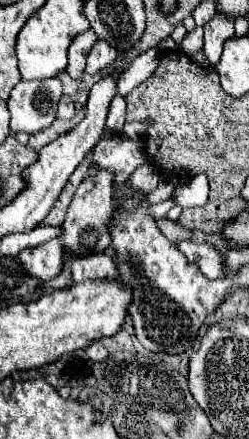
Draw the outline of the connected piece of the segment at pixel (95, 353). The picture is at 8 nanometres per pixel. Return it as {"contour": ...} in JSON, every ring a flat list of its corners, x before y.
{"contour":[[101,341,91,343,85,351,87,351,87,357,89,357,89,359,93,359,93,361,103,361,103,359,107,357,107,349,101,345]]}

